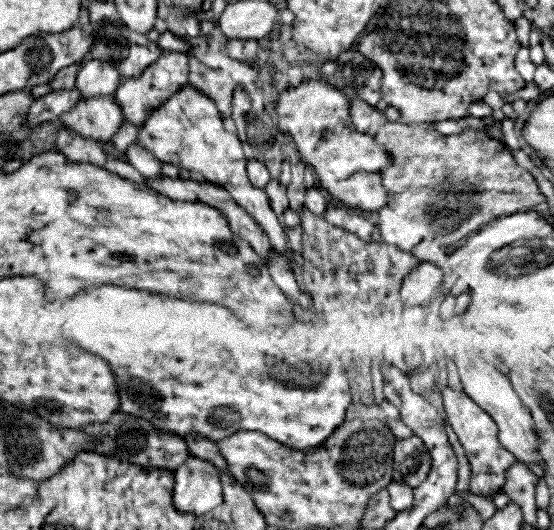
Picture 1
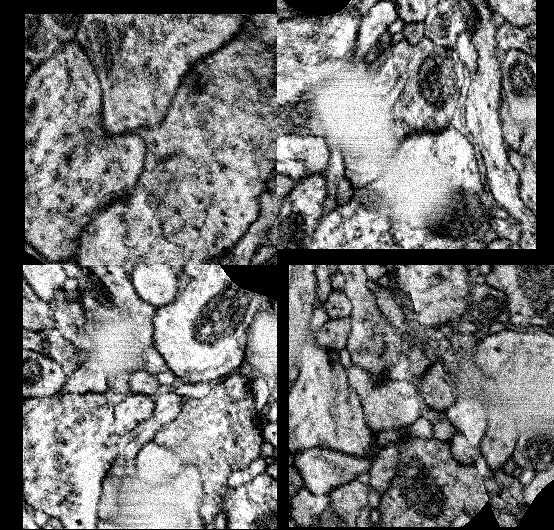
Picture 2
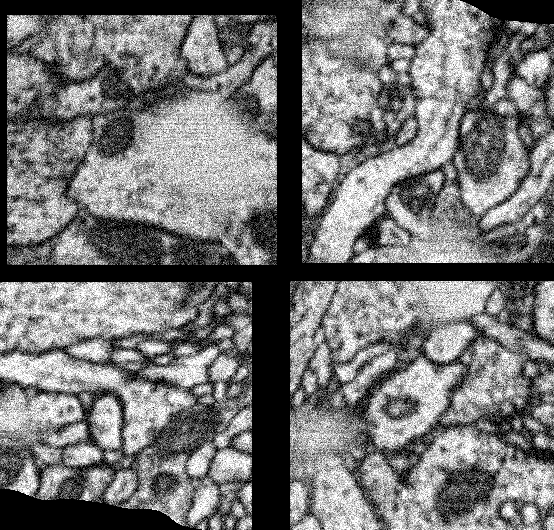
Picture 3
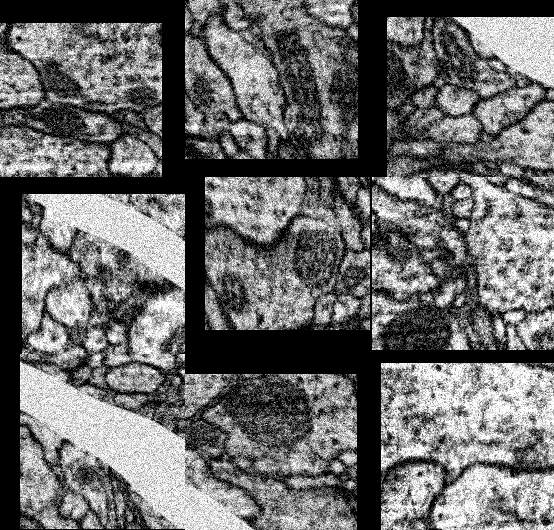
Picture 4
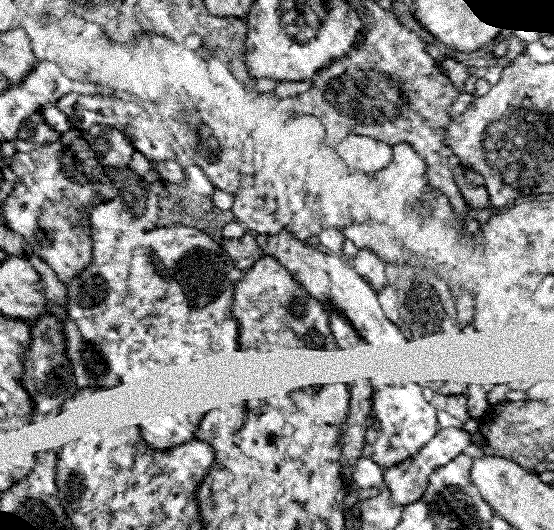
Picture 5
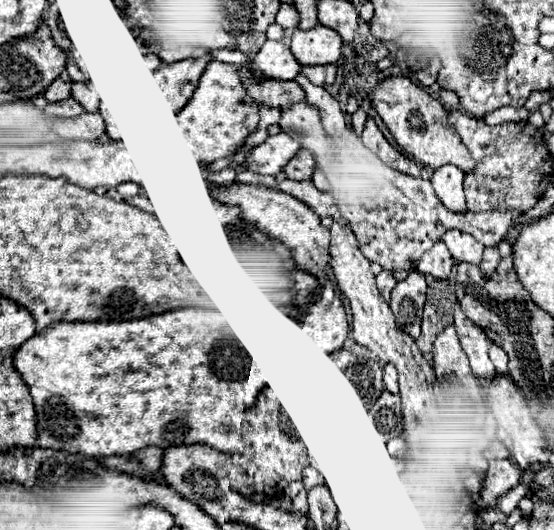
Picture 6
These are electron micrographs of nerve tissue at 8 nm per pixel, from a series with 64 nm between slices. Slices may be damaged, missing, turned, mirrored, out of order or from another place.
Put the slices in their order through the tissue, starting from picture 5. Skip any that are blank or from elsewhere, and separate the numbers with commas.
5, 1, 4, 2, 6, 3

